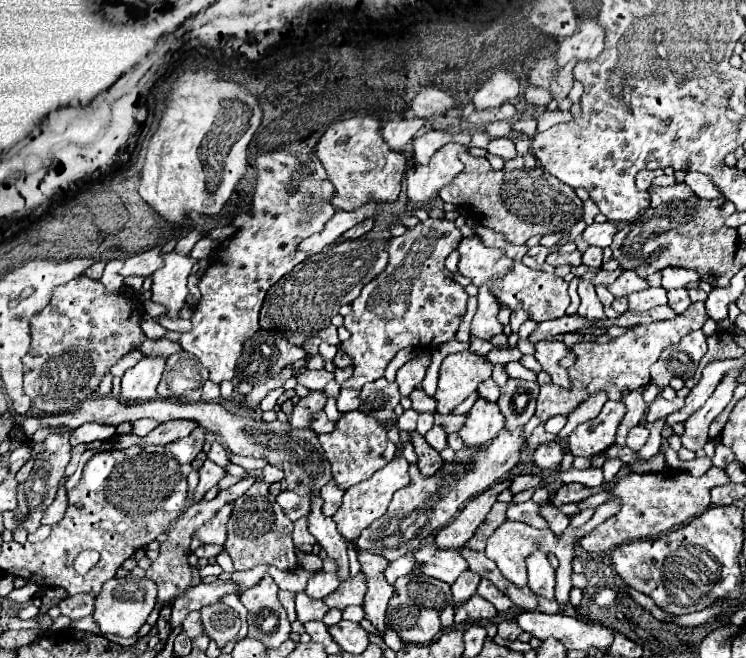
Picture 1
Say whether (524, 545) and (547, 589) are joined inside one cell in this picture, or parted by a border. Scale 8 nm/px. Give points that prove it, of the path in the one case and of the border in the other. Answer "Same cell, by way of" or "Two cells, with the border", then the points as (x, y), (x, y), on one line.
Two cells, with the border (527, 586), (528, 574), (526, 571), (526, 559), (532, 553), (535, 552), (548, 553)

